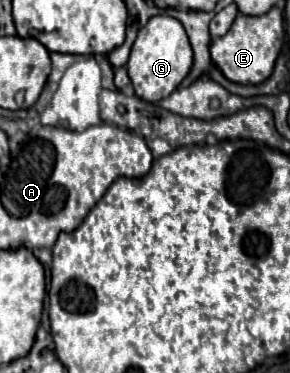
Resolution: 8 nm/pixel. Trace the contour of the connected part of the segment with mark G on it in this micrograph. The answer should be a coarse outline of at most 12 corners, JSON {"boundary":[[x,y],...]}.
{"boundary":[[152,16],[126,68],[138,98],[170,96],[192,68],[182,22]]}

